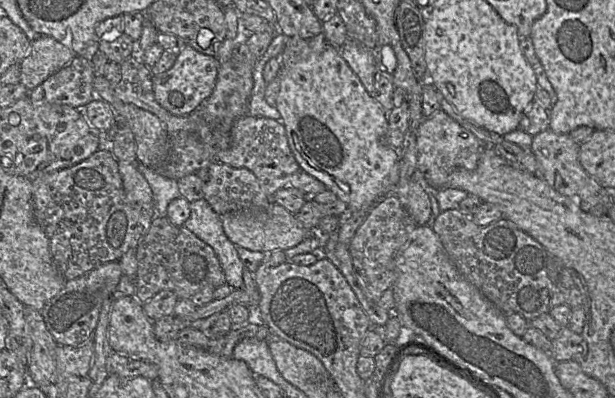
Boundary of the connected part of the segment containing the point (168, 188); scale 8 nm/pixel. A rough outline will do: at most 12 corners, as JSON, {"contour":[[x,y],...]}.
{"contour":[[134,164],[151,187],[155,216],[180,197],[177,180]]}

